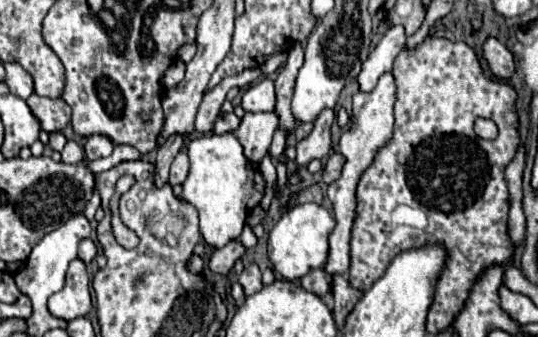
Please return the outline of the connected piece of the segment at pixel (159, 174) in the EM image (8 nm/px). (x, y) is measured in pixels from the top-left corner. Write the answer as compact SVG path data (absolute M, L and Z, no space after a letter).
M170 139L170 143L164 143L158 149L156 161L154 161L154 185L162 187L168 183L168 169L170 163L174 161L174 157L178 155L178 151L184 147L186 139Z

